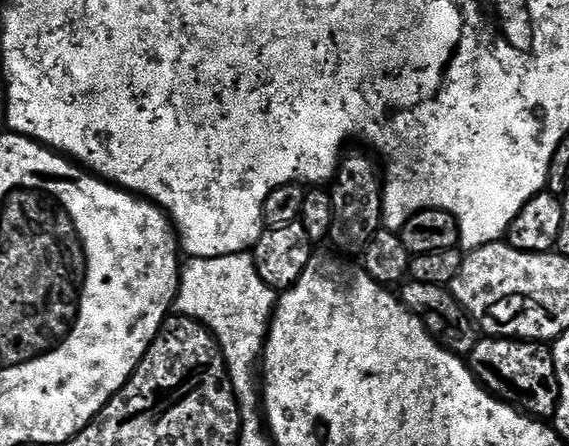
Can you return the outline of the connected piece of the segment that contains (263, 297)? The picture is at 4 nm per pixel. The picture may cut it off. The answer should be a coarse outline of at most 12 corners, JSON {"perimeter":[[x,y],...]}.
{"perimeter":[[252,254],[190,258],[174,310],[264,348],[276,290]]}

